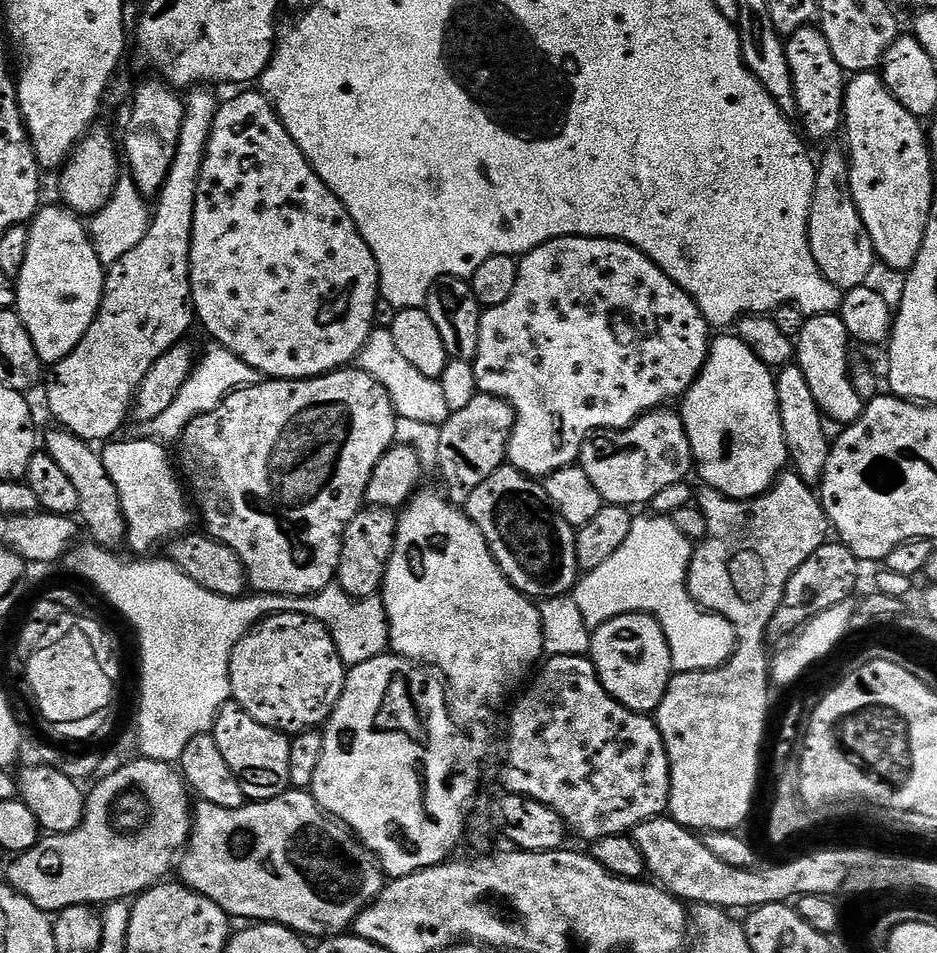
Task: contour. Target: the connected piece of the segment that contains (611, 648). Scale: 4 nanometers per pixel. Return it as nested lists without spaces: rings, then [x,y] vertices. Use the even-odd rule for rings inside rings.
[[[644,612],[622,614],[595,629],[590,659],[605,690],[622,706],[645,714],[655,713],[674,675],[666,634],[660,623]]]

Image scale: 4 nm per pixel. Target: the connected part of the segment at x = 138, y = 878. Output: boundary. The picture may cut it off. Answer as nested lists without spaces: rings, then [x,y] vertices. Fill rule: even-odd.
[[[133,758],[128,764],[122,766],[117,773],[104,779],[97,779],[96,785],[93,786],[92,792],[87,793],[84,802],[84,816],[80,819],[80,825],[74,830],[70,830],[66,834],[48,834],[45,835],[33,848],[19,853],[15,857],[16,860],[8,868],[8,876],[6,882],[18,894],[22,894],[30,902],[34,902],[34,906],[38,906],[42,911],[55,914],[66,910],[70,906],[82,906],[87,904],[89,906],[107,906],[117,902],[127,901],[129,898],[135,898],[140,893],[145,892],[147,888],[152,885],[161,883],[165,879],[164,876],[168,871],[173,871],[174,865],[177,863],[178,857],[183,853],[189,836],[192,834],[192,821],[194,819],[194,804],[193,801],[188,801],[190,797],[190,789],[184,782],[184,777],[180,775],[179,771],[173,765],[164,764],[161,760],[146,760],[143,758]]]

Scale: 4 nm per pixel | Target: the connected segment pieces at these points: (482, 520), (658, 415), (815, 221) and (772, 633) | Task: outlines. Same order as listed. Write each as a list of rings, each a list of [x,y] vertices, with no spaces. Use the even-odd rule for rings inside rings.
[[[505,466],[494,470],[474,494],[470,494],[466,505],[468,516],[482,530],[482,538],[492,551],[492,557],[506,574],[506,578],[514,587],[529,598],[549,600],[552,596],[567,596],[576,587],[576,581],[582,569],[576,557],[576,529],[558,514],[554,502],[550,502],[550,494],[546,494],[543,483],[539,479],[519,472],[517,468]]]
[[[672,406],[653,408],[652,411],[638,417],[629,428],[591,432],[582,442],[578,464],[584,469],[586,478],[594,482],[594,490],[598,490],[605,504],[625,506],[651,505],[654,494],[659,494],[666,486],[674,486],[674,482],[687,481],[688,471],[691,473],[694,468],[692,447],[688,441],[684,423],[679,411]]]
[[[836,148],[830,149],[824,157],[819,157],[814,198],[808,219],[808,241],[814,262],[818,262],[818,270],[822,270],[822,274],[841,290],[867,285],[872,267],[877,267],[878,264],[872,239],[852,197],[848,162],[847,155]]]
[[[826,542],[790,578],[784,587],[782,602],[778,610],[774,610],[774,618],[770,618],[767,639],[784,642],[793,634],[800,631],[805,624],[822,614],[822,610],[830,610],[830,606],[838,606],[843,600],[849,599],[860,580],[860,568],[862,562],[845,544],[839,542]]]

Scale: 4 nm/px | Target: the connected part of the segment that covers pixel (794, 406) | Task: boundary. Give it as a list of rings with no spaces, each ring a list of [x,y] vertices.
[[[793,362],[784,365],[775,373],[778,390],[778,406],[782,418],[784,441],[788,447],[788,459],[795,475],[801,476],[807,484],[819,485],[826,470],[828,455],[832,449],[830,435],[824,429],[825,417],[820,411],[818,402],[810,390],[810,382],[806,382],[806,374],[802,374],[799,364]]]

